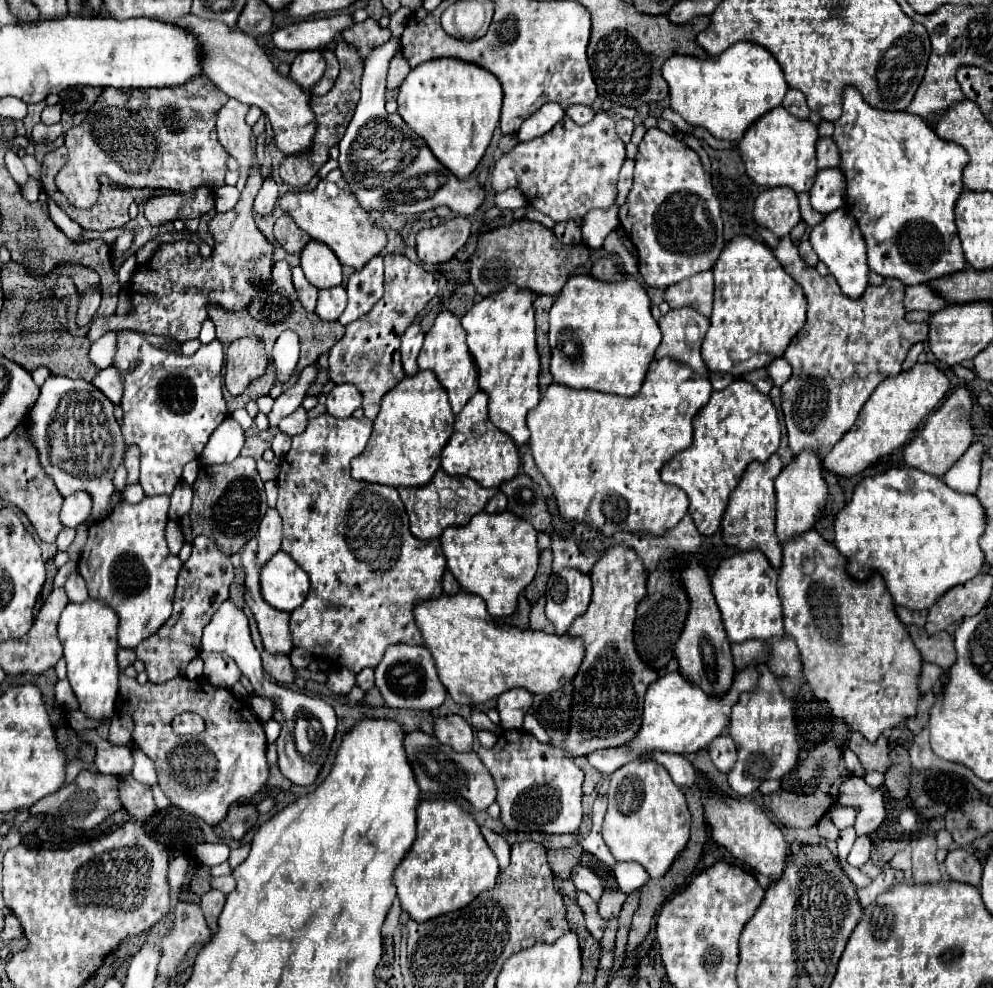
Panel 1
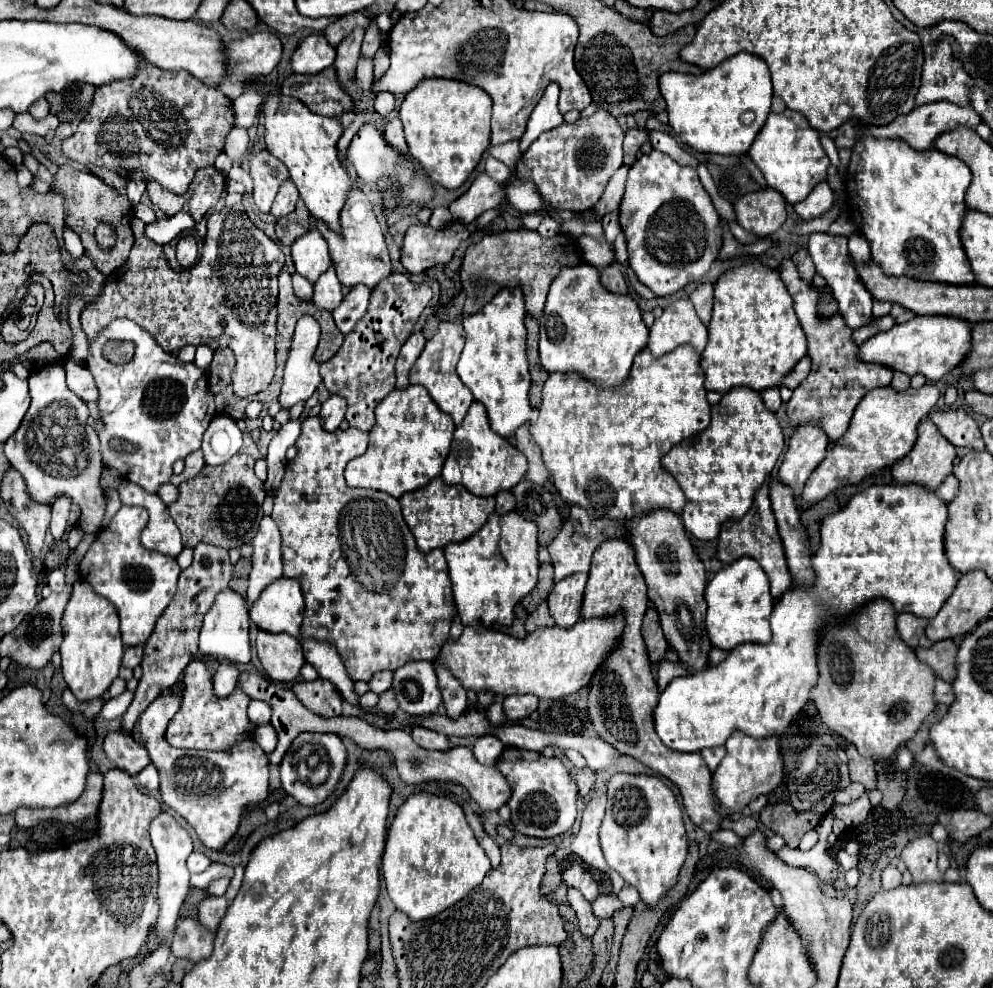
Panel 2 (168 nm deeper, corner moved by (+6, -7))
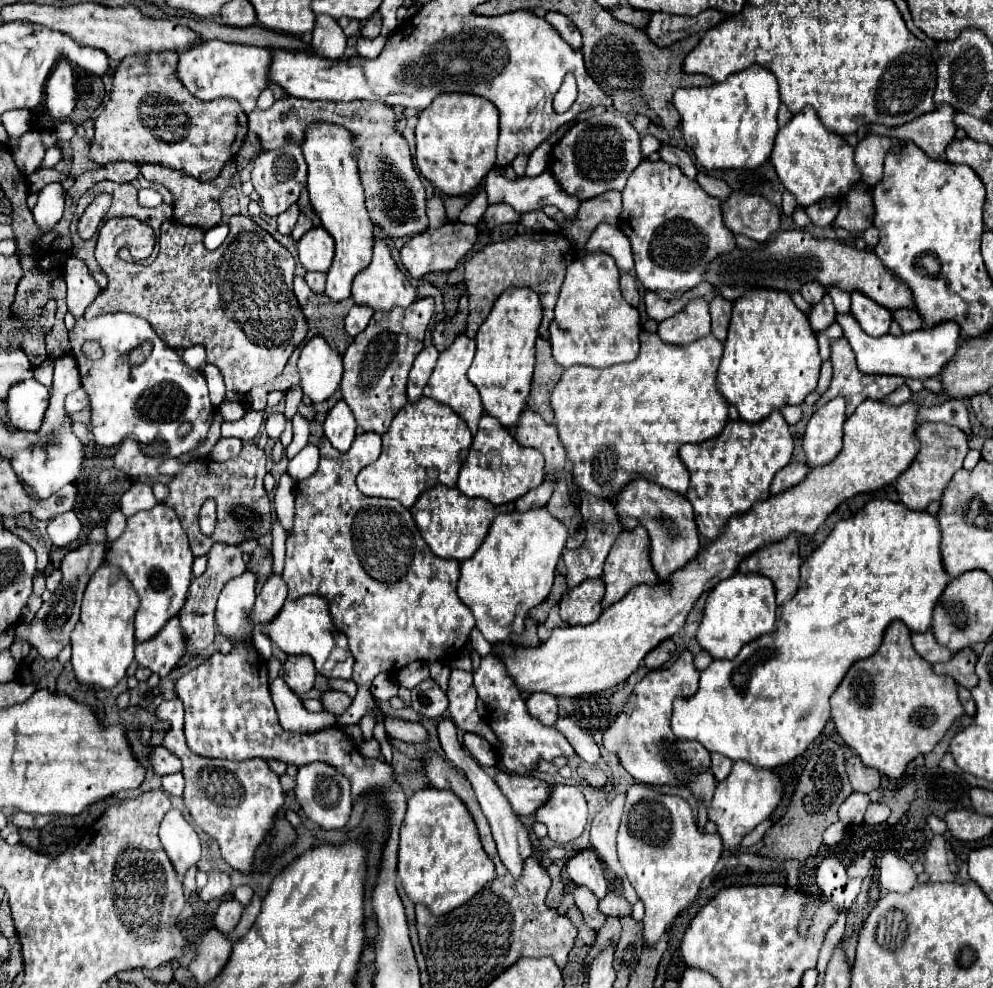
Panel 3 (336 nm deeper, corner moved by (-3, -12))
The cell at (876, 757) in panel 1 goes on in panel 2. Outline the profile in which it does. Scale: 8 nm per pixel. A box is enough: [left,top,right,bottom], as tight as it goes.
[847,746,875,790]

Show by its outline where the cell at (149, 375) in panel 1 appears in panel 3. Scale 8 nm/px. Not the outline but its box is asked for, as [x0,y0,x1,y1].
[70,313,216,477]

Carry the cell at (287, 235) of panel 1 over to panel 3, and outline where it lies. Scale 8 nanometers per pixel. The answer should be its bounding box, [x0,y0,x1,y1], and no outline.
[292,191,320,241]

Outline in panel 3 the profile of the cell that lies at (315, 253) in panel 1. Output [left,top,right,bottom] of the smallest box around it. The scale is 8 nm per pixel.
[298,227,334,273]

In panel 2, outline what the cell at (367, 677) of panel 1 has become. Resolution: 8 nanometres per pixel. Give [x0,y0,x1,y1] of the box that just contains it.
[369,670,393,694]

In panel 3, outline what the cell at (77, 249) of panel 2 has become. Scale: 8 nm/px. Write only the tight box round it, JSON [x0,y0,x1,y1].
[64,255,102,319]

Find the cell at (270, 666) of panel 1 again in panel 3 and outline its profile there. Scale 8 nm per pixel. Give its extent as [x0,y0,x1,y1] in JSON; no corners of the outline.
[320,689,352,717]

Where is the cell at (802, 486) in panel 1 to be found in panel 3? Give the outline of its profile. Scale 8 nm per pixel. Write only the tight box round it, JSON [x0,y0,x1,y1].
[802,397,846,469]

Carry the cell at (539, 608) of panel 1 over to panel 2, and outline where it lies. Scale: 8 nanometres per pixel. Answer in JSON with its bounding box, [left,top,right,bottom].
[525,602,555,632]

